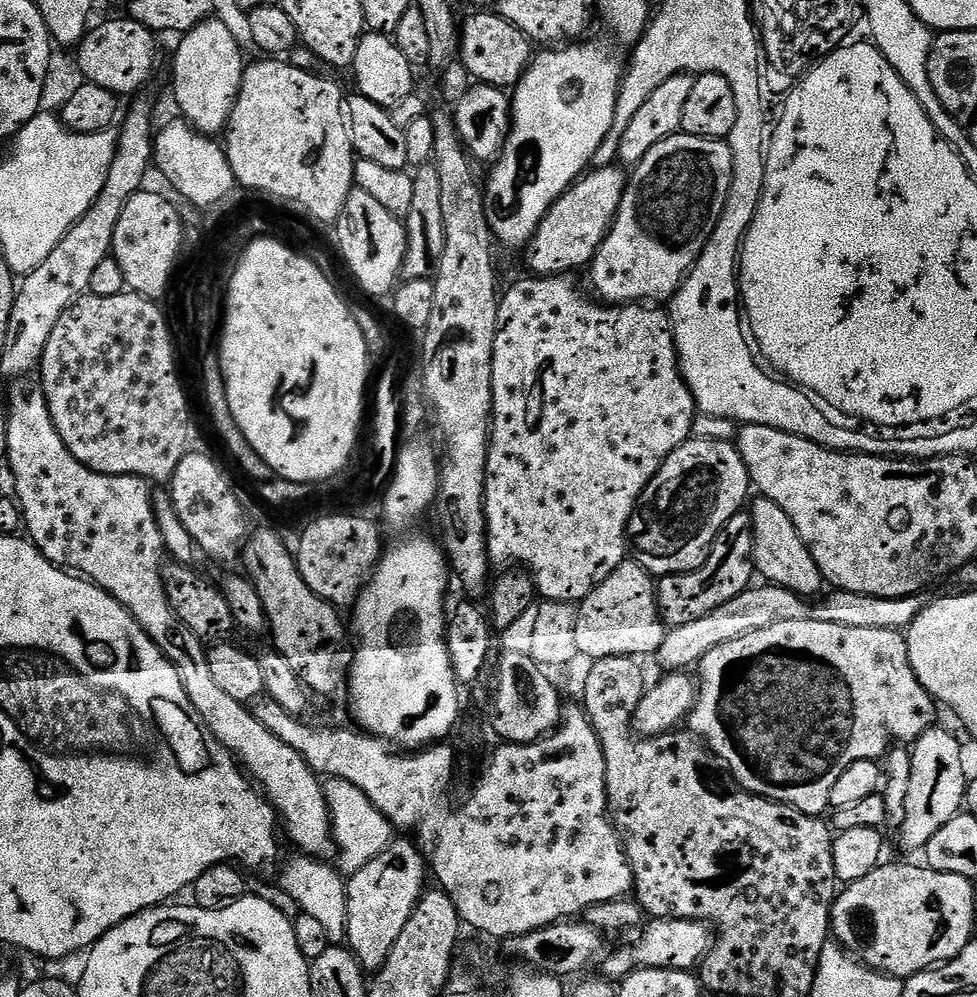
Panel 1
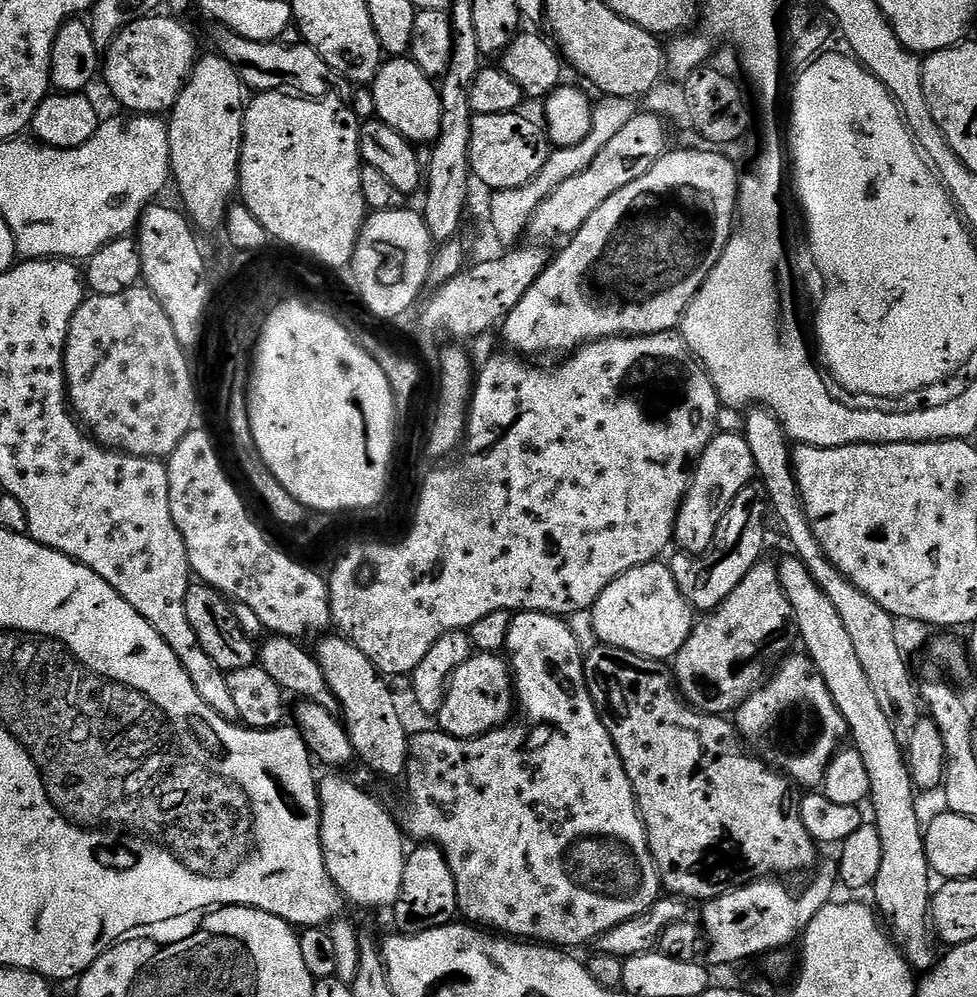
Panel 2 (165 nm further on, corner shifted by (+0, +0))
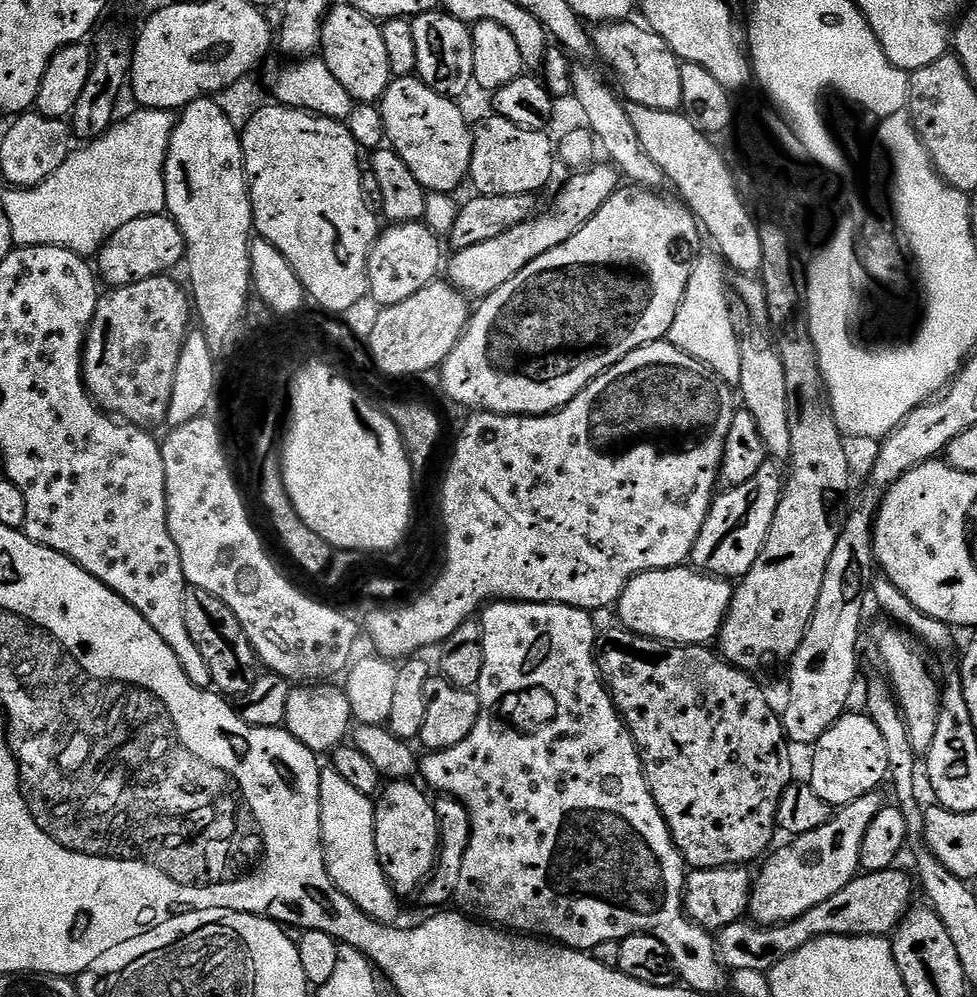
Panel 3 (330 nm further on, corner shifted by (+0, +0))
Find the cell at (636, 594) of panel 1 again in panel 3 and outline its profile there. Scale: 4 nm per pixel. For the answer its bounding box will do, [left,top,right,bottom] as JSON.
[618,566,733,646]

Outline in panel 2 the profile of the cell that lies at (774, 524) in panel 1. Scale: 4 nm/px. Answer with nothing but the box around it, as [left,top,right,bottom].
[778,558,938,970]

